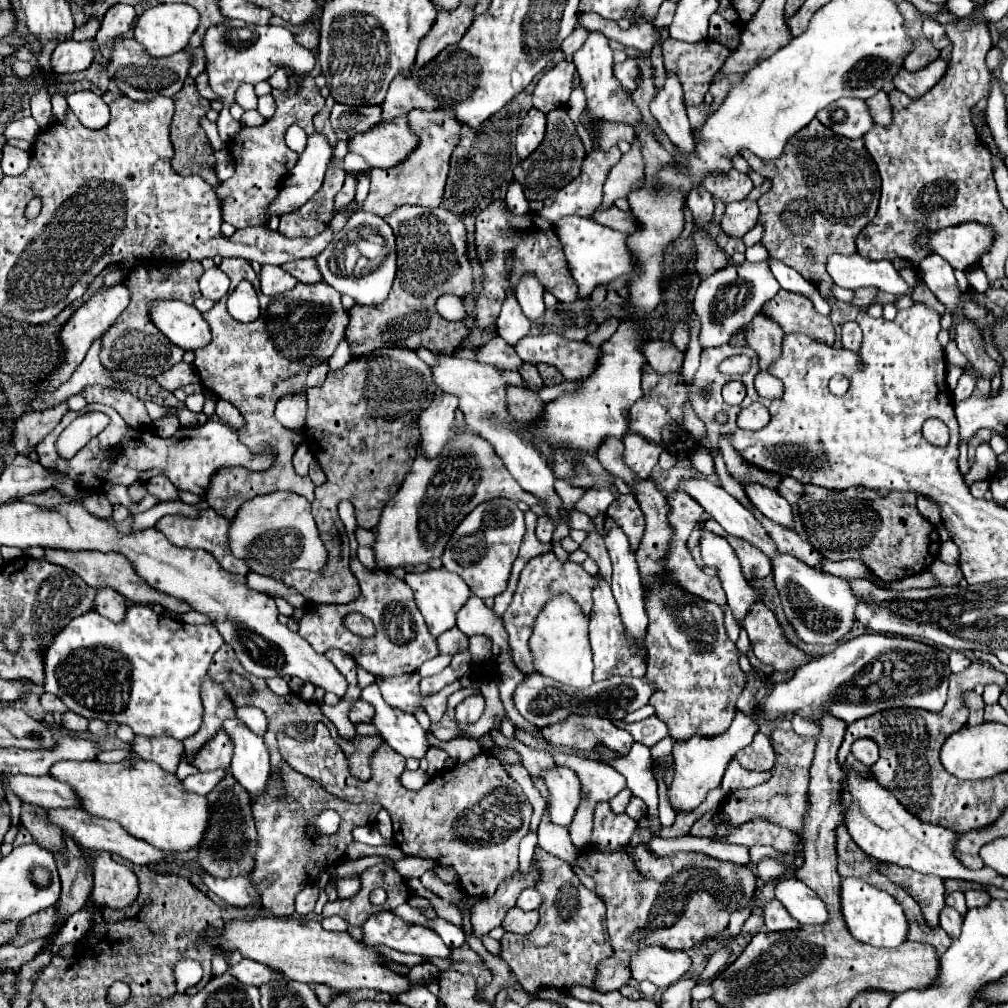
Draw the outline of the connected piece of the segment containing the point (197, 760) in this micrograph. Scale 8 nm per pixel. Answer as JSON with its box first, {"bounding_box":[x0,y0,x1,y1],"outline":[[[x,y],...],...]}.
{"bounding_box":[186,730,232,772],"outline":[[[220,730],[196,754],[186,756],[186,760],[200,772],[228,768],[232,760],[232,742],[228,742],[228,736]]]}

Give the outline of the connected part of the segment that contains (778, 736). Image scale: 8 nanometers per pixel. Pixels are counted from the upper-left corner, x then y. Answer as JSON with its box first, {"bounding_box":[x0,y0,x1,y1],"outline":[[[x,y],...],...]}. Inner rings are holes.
{"bounding_box":[718,720,814,842],"outline":[[[778,720],[772,732],[772,746],[776,752],[776,766],[772,768],[772,778],[766,784],[760,784],[750,790],[738,790],[722,802],[720,812],[726,816],[726,824],[720,826],[718,836],[724,842],[730,826],[740,826],[748,820],[764,818],[772,824],[784,826],[792,832],[800,832],[802,816],[806,812],[806,794],[808,794],[808,770],[814,758],[814,742],[812,738],[800,738],[794,734],[790,720]]]}

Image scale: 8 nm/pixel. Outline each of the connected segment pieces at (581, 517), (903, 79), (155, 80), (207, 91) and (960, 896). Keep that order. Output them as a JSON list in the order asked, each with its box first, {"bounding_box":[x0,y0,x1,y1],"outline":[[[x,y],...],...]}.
[{"bounding_box":[568,510,596,532],"outline":[[[572,510],[572,512],[570,512],[568,522],[570,522],[570,526],[572,526],[572,528],[584,530],[584,532],[592,532],[592,530],[596,530],[596,526],[592,526],[592,524],[594,524],[594,522],[592,522],[592,518],[590,518],[590,516],[586,516],[586,514],[582,514],[582,512],[576,512],[576,510]]]},{"bounding_box":[894,58,948,98],"outline":[[[938,58],[936,62],[930,62],[920,72],[906,72],[906,70],[902,70],[894,78],[894,86],[900,92],[904,92],[906,96],[910,96],[910,98],[922,98],[934,84],[938,84],[938,80],[944,76],[946,68],[948,68],[948,62]]]},{"bounding_box":[106,38,194,100],"outline":[[[120,38],[114,44],[112,58],[108,62],[106,74],[108,74],[108,78],[112,78],[116,82],[116,86],[120,88],[120,92],[126,94],[126,96],[130,96],[132,100],[150,100],[156,94],[174,96],[176,92],[180,92],[184,80],[188,78],[188,70],[192,66],[192,60],[194,58],[192,58],[190,52],[178,52],[174,56],[154,58],[136,40]]]},{"bounding_box":[196,72,218,100],"outline":[[[202,72],[198,78],[196,78],[196,86],[198,86],[198,92],[206,98],[206,100],[218,100],[218,96],[212,92],[210,84],[208,84],[208,74]]]},{"bounding_box":[946,892,968,914],"outline":[[[952,892],[946,896],[946,904],[956,908],[960,914],[964,914],[968,908],[966,908],[966,902],[964,902],[964,892]]]}]

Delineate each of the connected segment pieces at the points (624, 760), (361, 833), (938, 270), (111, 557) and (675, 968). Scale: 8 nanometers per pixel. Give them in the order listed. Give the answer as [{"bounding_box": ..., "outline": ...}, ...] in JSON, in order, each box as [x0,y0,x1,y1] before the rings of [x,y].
[{"bounding_box":[608,742,662,834],"outline":[[[636,742],[630,754],[620,758],[610,758],[608,764],[618,772],[622,772],[624,778],[628,780],[628,788],[632,790],[632,794],[636,794],[648,804],[648,818],[652,826],[650,830],[652,834],[656,834],[662,824],[658,820],[658,792],[656,792],[656,778],[652,772],[650,748]]]},{"bounding_box":[354,826,388,846],"outline":[[[370,826],[370,828],[356,828],[354,830],[354,840],[356,842],[364,842],[364,844],[372,844],[372,846],[384,846],[388,840],[380,836],[380,832]]]},{"bounding_box":[918,254,960,330],"outline":[[[930,254],[920,262],[918,270],[920,270],[920,278],[924,280],[924,284],[948,308],[946,316],[942,318],[942,328],[948,330],[954,322],[952,310],[960,302],[960,292],[956,288],[956,278],[954,278],[954,268],[948,266],[948,262],[944,262],[944,258],[938,258],[938,254]]]},{"bounding_box":[46,550,192,614],"outline":[[[46,550],[46,560],[52,562],[52,564],[60,564],[72,572],[76,572],[88,586],[92,588],[112,588],[116,590],[118,594],[122,594],[128,602],[132,604],[160,604],[162,608],[166,608],[168,612],[174,612],[174,614],[184,614],[184,612],[190,612],[192,608],[170,596],[170,594],[160,594],[158,590],[154,590],[152,586],[148,584],[136,573],[134,566],[128,562],[128,558],[124,554],[118,554],[118,552],[64,552],[64,550]]]},{"bounding_box":[630,946,692,988],"outline":[[[644,946],[630,956],[630,974],[636,982],[650,980],[658,988],[668,988],[680,980],[692,966],[686,952],[666,950],[660,946]]]}]

